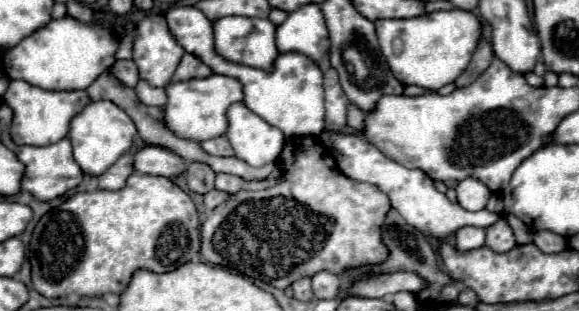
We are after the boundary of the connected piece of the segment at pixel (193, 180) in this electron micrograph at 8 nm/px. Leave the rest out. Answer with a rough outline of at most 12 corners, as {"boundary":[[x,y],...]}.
{"boundary":[[192,162],[186,168],[188,188],[206,194],[214,188],[214,170]]}

